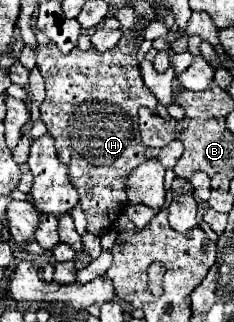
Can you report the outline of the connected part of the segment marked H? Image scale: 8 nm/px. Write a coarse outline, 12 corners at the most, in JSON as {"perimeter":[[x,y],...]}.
{"perimeter":[[142,38],[108,52],[50,44],[40,120],[80,194],[88,232],[128,206],[126,178],[180,140],[150,148],[138,108]]}

